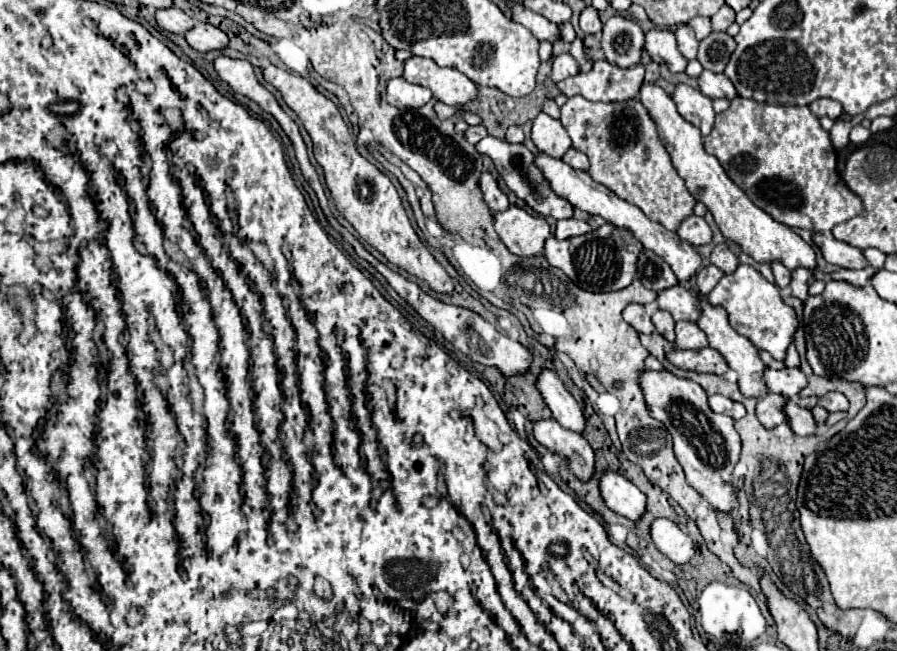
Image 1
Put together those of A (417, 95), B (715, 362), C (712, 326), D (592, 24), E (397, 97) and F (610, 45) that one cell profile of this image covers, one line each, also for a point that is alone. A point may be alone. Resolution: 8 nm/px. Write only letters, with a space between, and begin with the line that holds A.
A E
B
C
D
F

